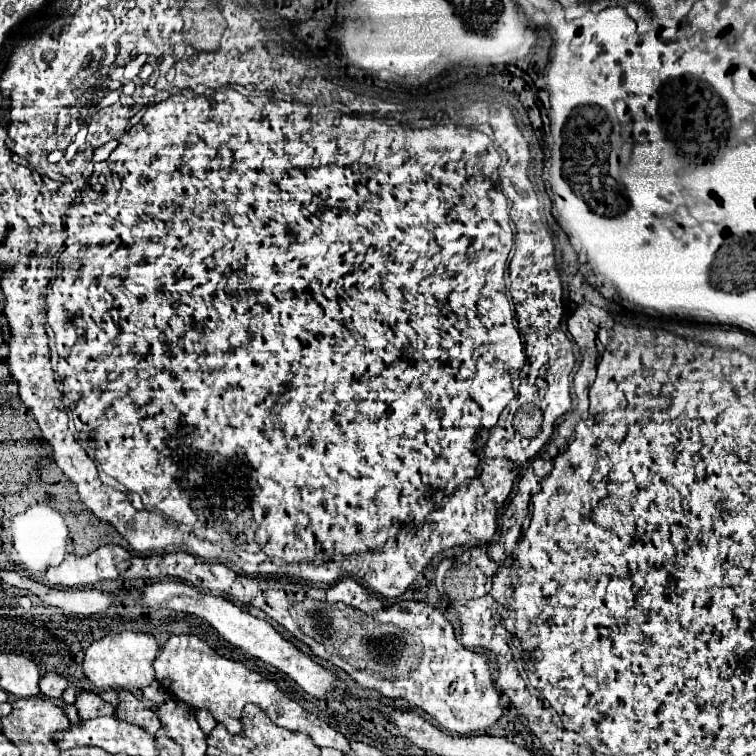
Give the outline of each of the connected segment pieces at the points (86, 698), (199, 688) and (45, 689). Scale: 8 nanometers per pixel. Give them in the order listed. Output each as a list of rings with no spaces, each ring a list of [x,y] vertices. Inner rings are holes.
[[[81,690],[77,694],[75,700],[75,708],[79,710],[79,716],[83,720],[91,720],[91,718],[99,718],[99,716],[111,716],[113,714],[113,706],[109,702],[103,702],[99,698],[99,694]]]
[[[193,634],[171,636],[167,640],[165,648],[159,650],[159,654],[153,662],[153,668],[155,668],[157,682],[167,692],[175,694],[179,700],[189,704],[193,710],[211,712],[213,718],[217,722],[225,724],[229,732],[242,732],[241,710],[247,702],[253,702],[253,704],[261,706],[275,724],[279,724],[291,732],[305,732],[307,736],[311,736],[311,740],[317,746],[329,746],[329,748],[337,748],[341,752],[349,752],[349,742],[343,734],[333,730],[327,722],[319,720],[311,712],[303,710],[297,702],[291,702],[281,690],[275,688],[273,682],[261,678],[261,674],[245,668],[239,662],[231,662],[231,660],[215,654],[215,650],[205,640],[201,640]]]
[[[49,672],[49,674],[45,674],[45,676],[41,678],[39,688],[41,688],[41,694],[43,694],[43,696],[47,696],[47,698],[51,698],[51,700],[57,700],[57,698],[61,698],[63,690],[67,688],[67,680],[65,680],[63,676],[55,674],[55,672]]]

